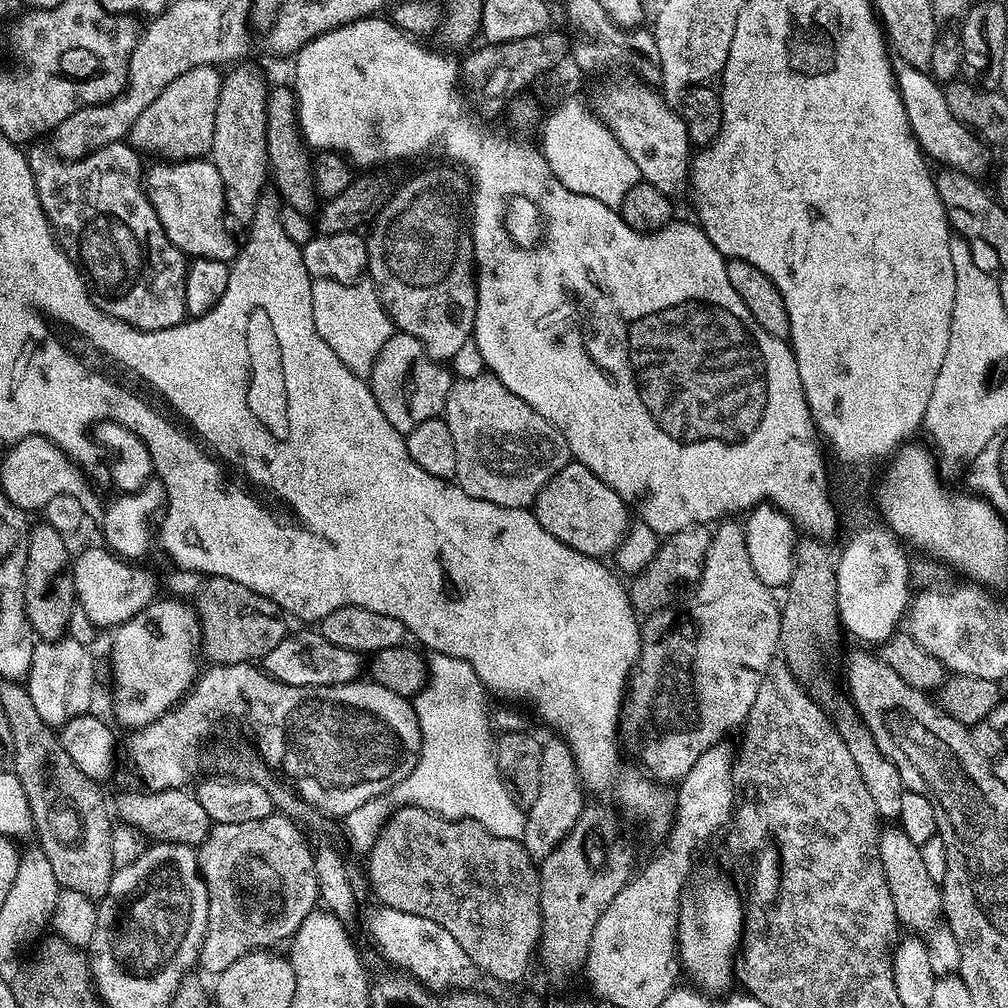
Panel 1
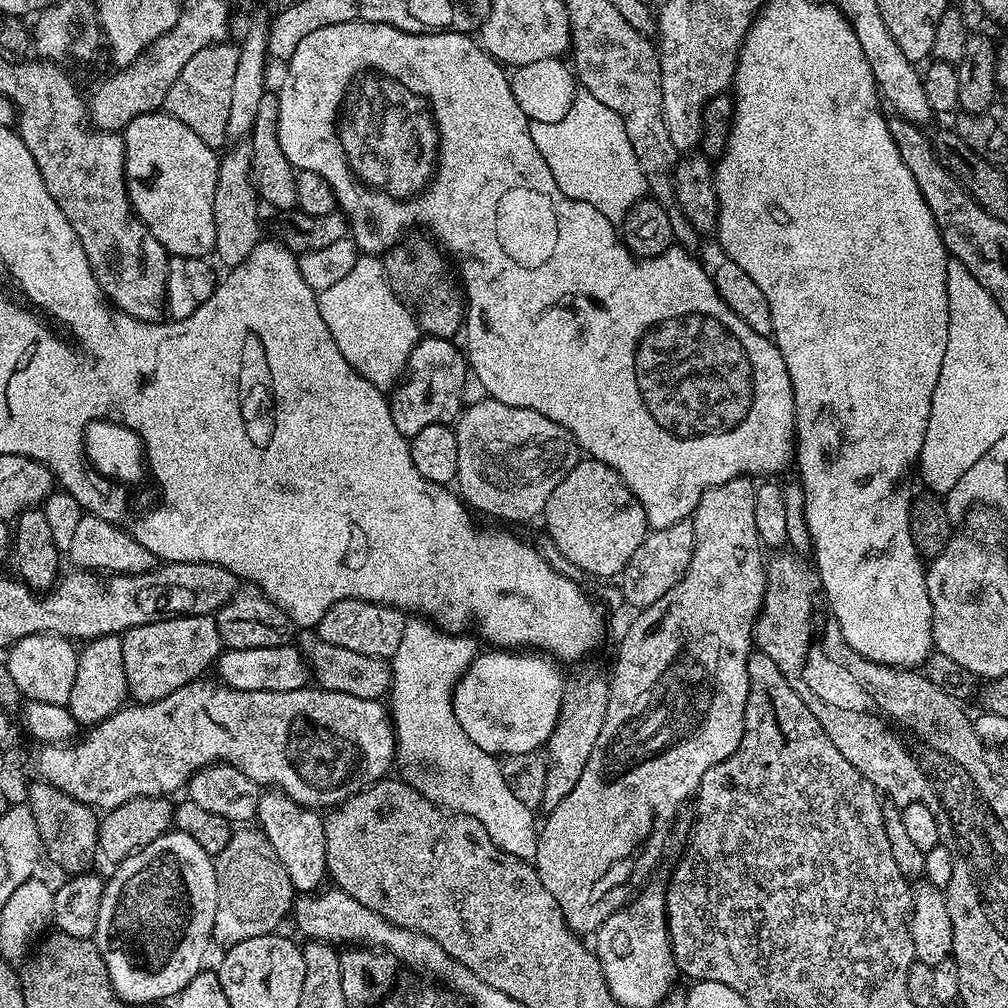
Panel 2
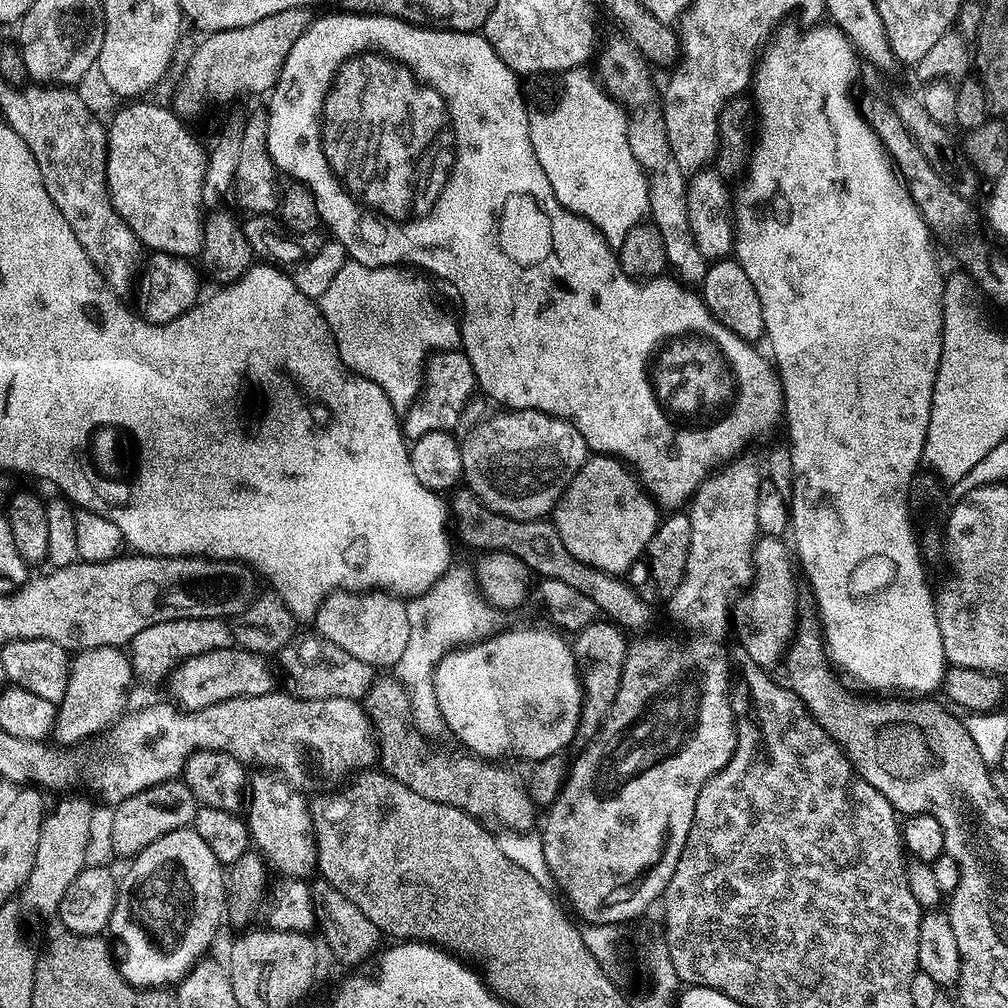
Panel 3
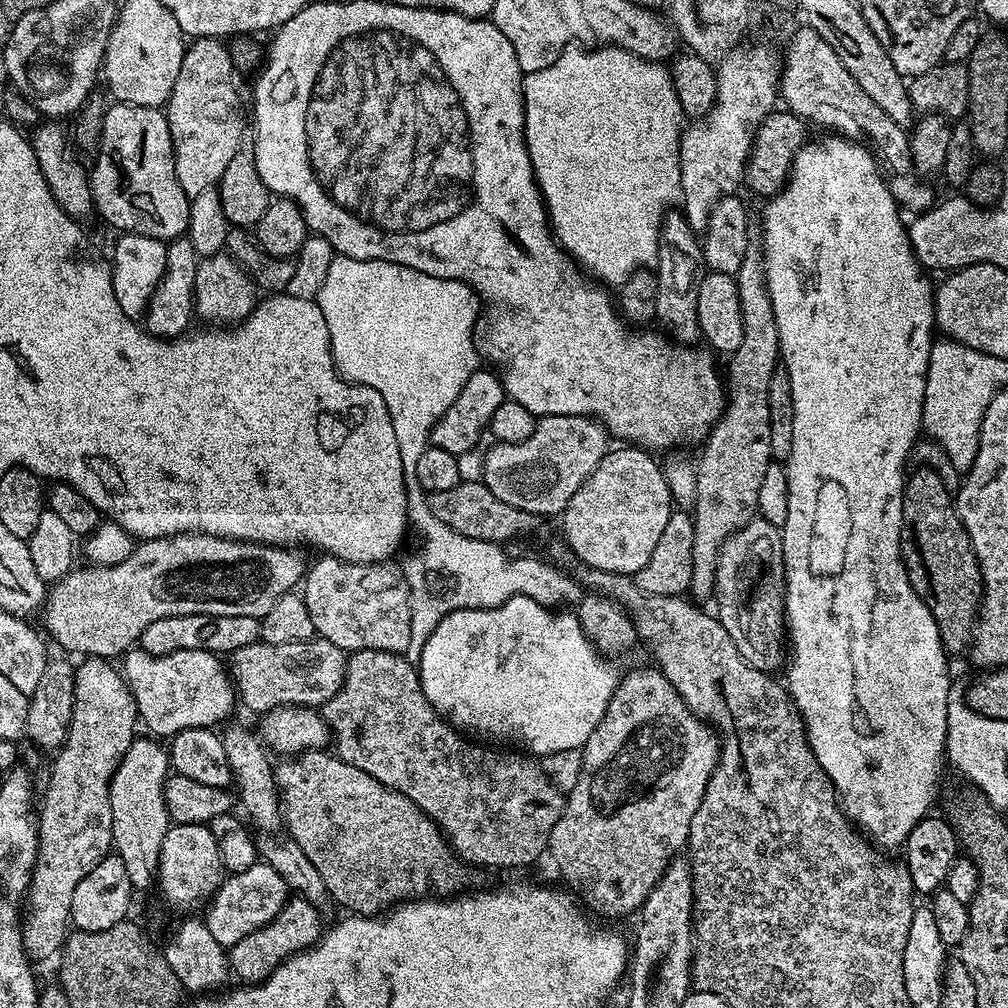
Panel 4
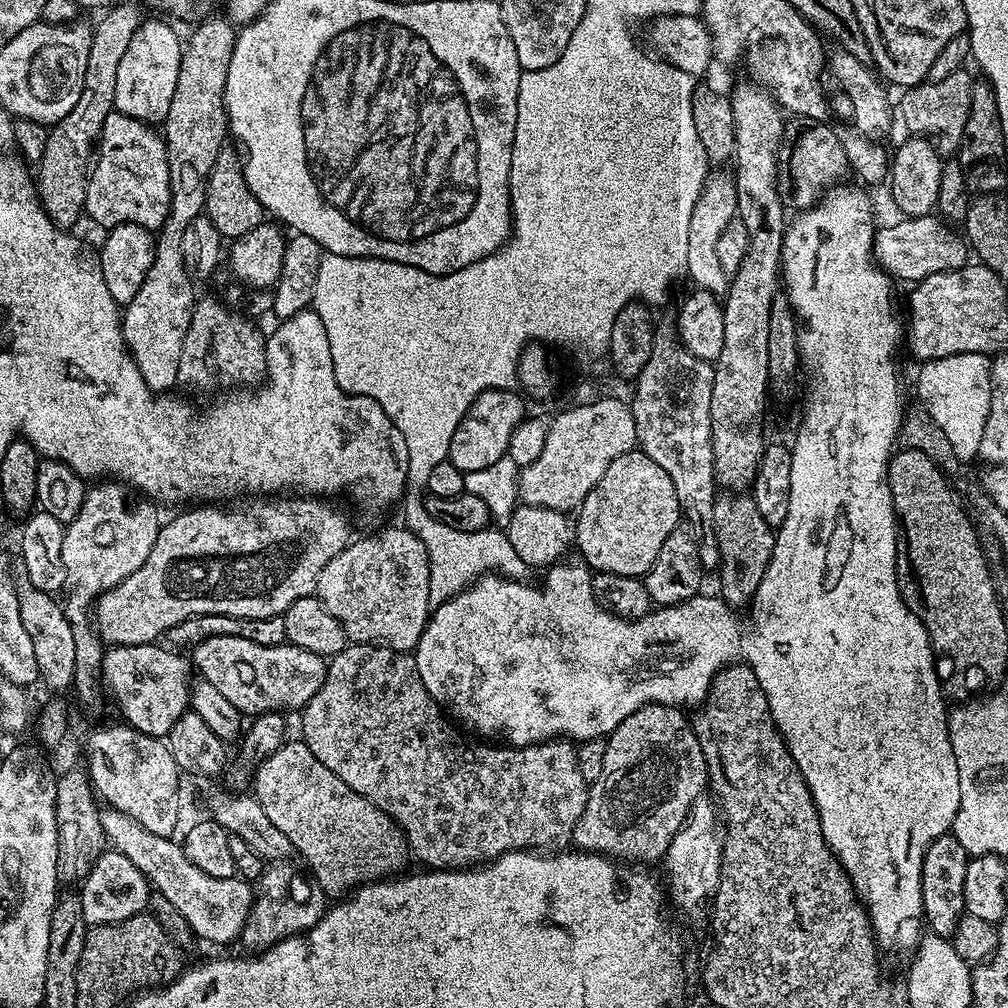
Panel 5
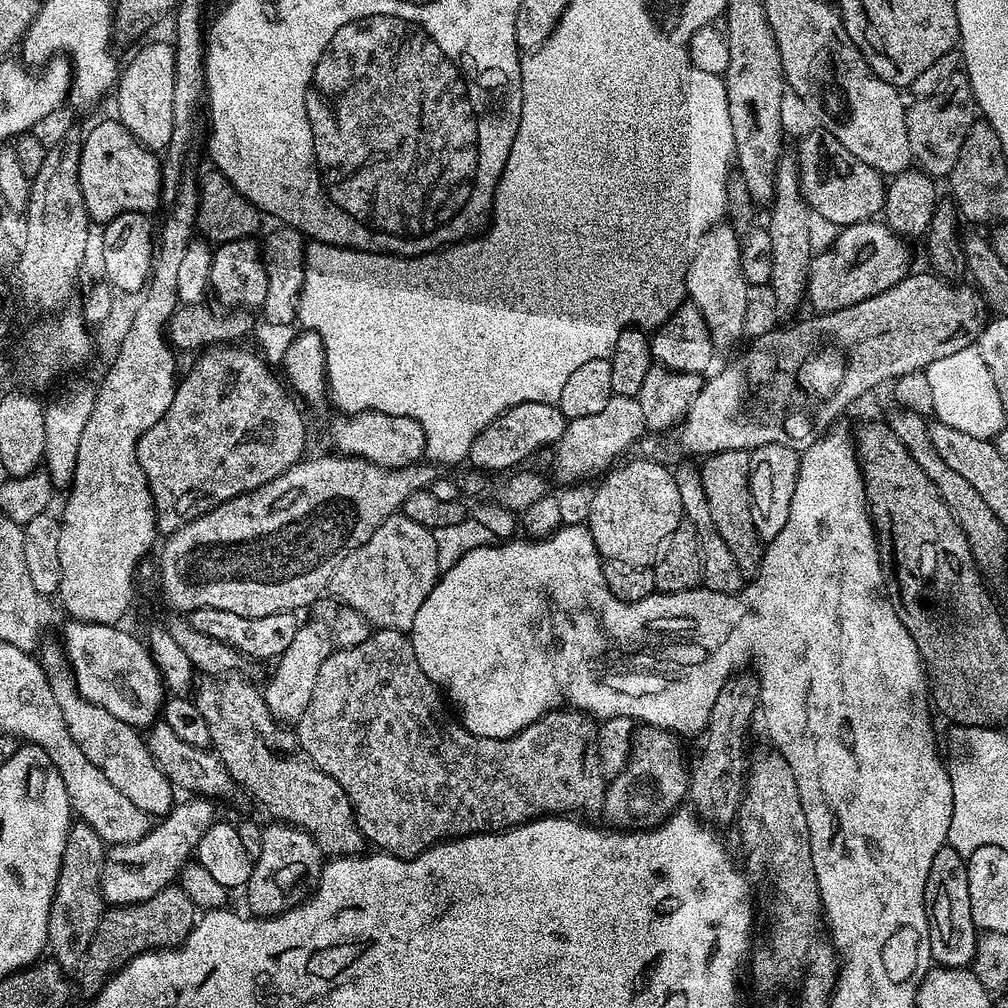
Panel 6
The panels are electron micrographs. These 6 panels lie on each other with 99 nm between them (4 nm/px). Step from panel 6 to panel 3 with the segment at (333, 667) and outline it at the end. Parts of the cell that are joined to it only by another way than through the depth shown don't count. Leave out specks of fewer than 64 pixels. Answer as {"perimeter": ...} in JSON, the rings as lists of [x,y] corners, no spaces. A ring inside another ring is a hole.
{"perimeter":[[[377,675],[364,695],[362,707],[374,733],[379,771],[402,782],[402,786],[410,786],[414,794],[457,808],[477,822],[489,820],[500,828],[509,828],[507,831],[512,834],[528,834],[537,827],[538,806],[530,798],[523,779],[503,768],[503,763],[485,760],[467,750],[447,752],[435,748],[414,723],[412,698],[395,675]]]}

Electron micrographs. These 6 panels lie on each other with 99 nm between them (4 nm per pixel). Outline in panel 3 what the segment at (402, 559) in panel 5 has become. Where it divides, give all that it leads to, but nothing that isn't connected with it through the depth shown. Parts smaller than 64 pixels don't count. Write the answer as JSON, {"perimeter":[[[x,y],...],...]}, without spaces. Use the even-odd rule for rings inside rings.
{"perimeter":[[[365,590],[362,592],[331,592],[321,602],[314,621],[315,631],[324,636],[334,646],[342,646],[354,658],[362,658],[373,670],[388,670],[402,658],[406,650],[406,641],[410,639],[410,618],[406,618],[407,603],[401,597],[388,590]]]}

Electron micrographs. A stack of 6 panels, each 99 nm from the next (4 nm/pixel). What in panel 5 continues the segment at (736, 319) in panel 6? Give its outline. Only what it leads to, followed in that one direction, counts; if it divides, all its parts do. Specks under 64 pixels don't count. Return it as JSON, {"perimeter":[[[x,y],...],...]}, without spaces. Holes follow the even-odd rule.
{"perimeter":[[[716,170],[704,182],[704,189],[694,204],[694,214],[690,214],[690,235],[686,262],[688,263],[687,279],[693,280],[696,288],[704,288],[713,294],[724,294],[728,291],[730,277],[722,270],[718,262],[718,238],[722,238],[722,230],[730,226],[736,214],[736,182],[727,171]]]}

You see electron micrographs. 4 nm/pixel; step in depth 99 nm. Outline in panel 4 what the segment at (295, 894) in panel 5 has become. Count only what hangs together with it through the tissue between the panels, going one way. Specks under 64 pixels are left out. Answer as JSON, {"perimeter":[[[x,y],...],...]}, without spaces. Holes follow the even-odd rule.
{"perimeter":[[[293,895],[283,906],[279,914],[266,926],[246,934],[242,942],[238,942],[228,952],[228,963],[237,981],[251,986],[266,979],[279,964],[295,956],[297,952],[305,952],[307,948],[317,944],[322,935],[320,928],[321,909],[299,895]]]}

